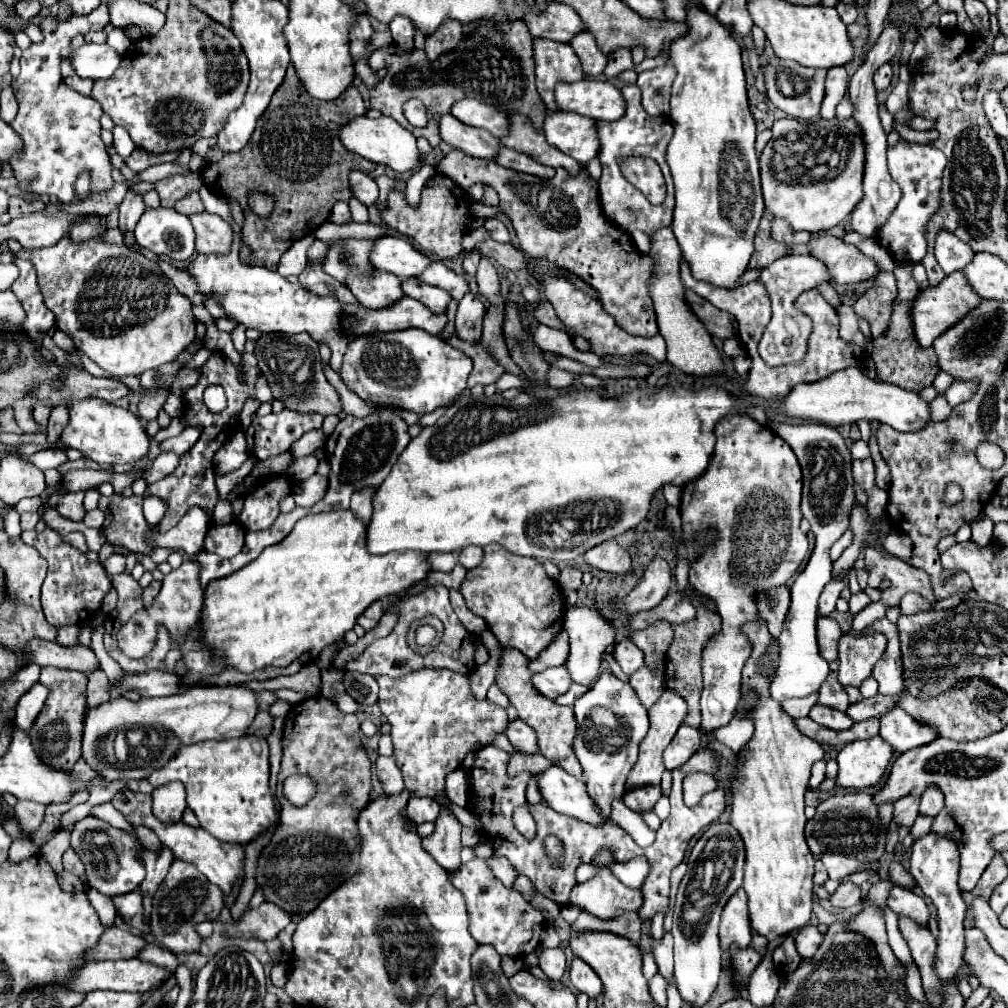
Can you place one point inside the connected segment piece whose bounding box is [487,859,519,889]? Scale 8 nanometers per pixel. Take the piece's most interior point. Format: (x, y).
(502, 868)

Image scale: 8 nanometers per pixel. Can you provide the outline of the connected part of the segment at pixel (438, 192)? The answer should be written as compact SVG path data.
M437 173L425 183L419 207L409 207L403 193L391 193L389 205L381 215L391 229L409 237L423 253L439 259L453 259L463 251L461 239L469 223L469 199L465 199L463 191L445 175Z

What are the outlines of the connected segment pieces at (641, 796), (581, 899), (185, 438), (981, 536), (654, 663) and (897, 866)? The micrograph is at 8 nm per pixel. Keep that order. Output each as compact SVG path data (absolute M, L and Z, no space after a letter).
M651 785L651 787L639 787L633 791L627 791L623 801L631 811L651 811L655 807L655 803L661 797L661 789L659 785Z
M601 851L595 859L601 867L599 873L581 885L575 885L571 891L571 903L599 919L615 919L625 911L639 911L643 903L641 891L625 887L607 869L613 861L609 855L609 851Z
M187 427L181 435L163 441L161 451L175 451L177 455L183 455L185 451L189 451L197 443L199 435L201 435L201 427Z
M987 515L977 517L977 519L971 523L971 529L973 529L971 541L977 543L979 547L987 547L987 545L993 541L993 521L991 521Z
M657 621L649 629L635 631L631 639L645 653L645 667L657 669L673 641L673 625L669 621Z
M891 863L891 875L889 875L889 879L895 885L911 885L913 883L913 877L905 871L905 867L901 863Z

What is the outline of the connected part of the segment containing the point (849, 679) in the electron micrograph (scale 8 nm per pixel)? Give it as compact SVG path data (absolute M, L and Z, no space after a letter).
M876 632L854 637L851 633L839 639L839 683L859 687L871 677L873 665L881 659L887 647L887 638Z

